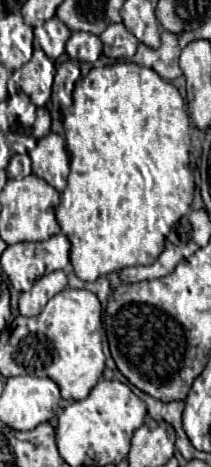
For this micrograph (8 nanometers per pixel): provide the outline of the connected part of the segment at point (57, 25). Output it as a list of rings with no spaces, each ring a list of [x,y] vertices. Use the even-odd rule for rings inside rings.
[[[52,17],[42,27],[36,27],[34,35],[36,35],[36,45],[50,59],[56,59],[56,57],[60,57],[64,53],[64,45],[66,45],[66,41],[70,37],[70,29],[58,17]]]

